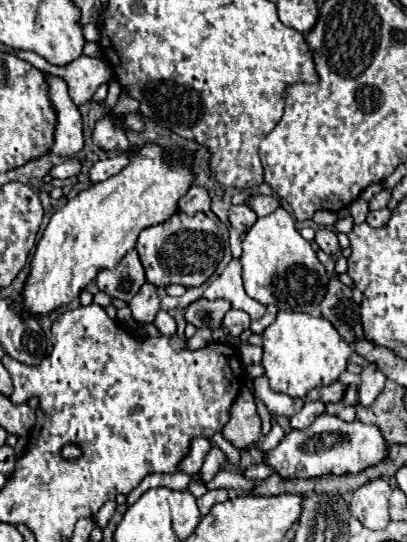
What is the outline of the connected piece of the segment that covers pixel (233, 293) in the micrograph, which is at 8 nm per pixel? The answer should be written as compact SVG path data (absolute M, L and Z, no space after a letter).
M233 259L225 271L205 289L203 293L205 299L229 299L233 309L240 309L247 312L251 319L260 319L266 312L266 306L261 305L259 301L251 299L241 281L241 263L239 259Z

